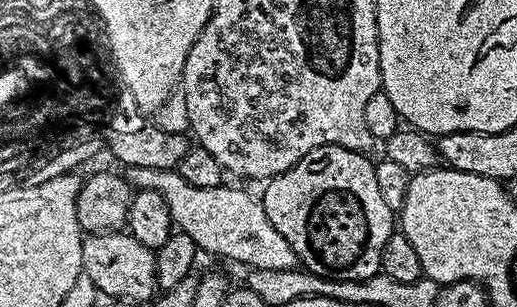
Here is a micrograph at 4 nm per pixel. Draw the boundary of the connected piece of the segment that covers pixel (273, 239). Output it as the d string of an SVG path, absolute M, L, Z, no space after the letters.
M130 167L127 178L134 188L159 193L167 201L167 209L171 213L174 224L185 232L191 241L202 252L210 251L213 255L222 255L225 259L234 259L237 263L246 263L246 268L294 270L298 266L297 254L291 245L287 245L287 237L271 225L265 212L264 202L237 187L222 185L215 189L195 189L195 185L187 185L183 177L174 169L139 169Z

